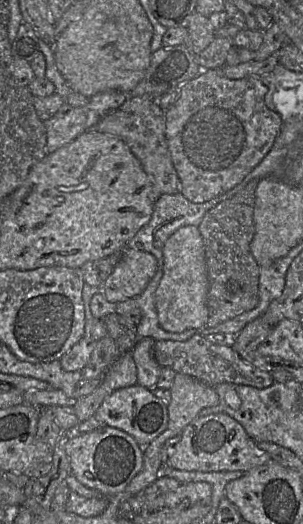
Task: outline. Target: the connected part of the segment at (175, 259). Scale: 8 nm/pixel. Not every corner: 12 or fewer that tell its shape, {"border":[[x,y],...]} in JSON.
{"border":[[183,226],[163,247],[160,326],[207,327],[202,235]]}

